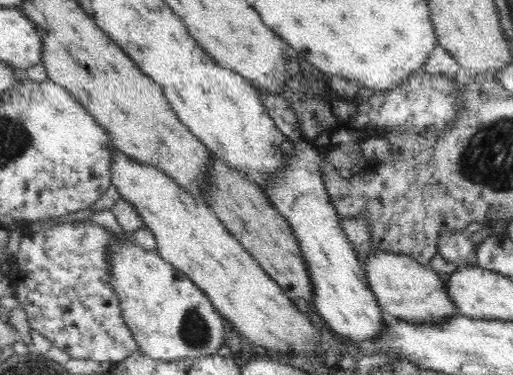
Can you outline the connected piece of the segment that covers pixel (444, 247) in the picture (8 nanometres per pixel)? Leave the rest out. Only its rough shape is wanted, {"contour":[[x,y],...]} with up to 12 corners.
{"contour":[[444,230],[438,251],[454,265],[475,265],[466,230]]}

